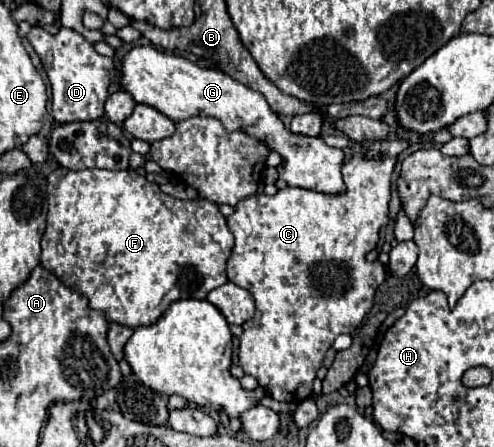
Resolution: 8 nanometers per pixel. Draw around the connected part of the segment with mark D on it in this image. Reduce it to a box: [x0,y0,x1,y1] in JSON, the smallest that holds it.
[28,26,114,122]

